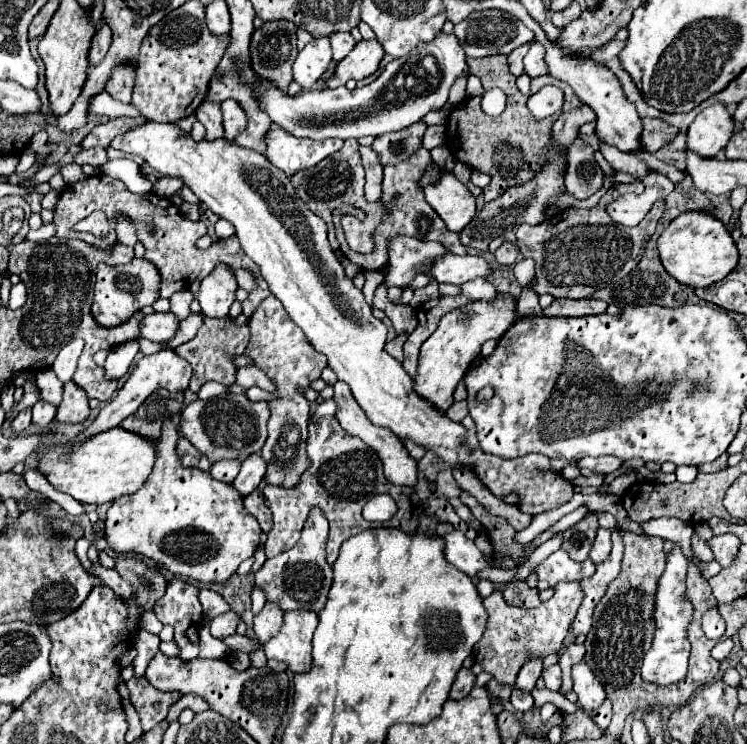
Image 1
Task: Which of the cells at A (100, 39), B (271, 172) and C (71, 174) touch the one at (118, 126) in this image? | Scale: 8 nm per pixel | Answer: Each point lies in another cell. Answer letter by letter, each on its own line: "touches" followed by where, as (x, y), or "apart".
A: apart
B: touches (127, 129)
C: apart

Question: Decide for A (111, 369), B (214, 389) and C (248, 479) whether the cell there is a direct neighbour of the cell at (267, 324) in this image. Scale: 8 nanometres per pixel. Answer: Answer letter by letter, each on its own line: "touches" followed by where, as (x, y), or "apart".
A: apart
B: apart
C: touches (266, 463)

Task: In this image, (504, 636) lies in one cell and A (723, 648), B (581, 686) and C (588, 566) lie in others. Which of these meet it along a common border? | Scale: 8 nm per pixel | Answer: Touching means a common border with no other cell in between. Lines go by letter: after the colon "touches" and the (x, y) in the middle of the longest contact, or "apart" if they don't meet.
A: apart
B: apart
C: touches (567, 581)

